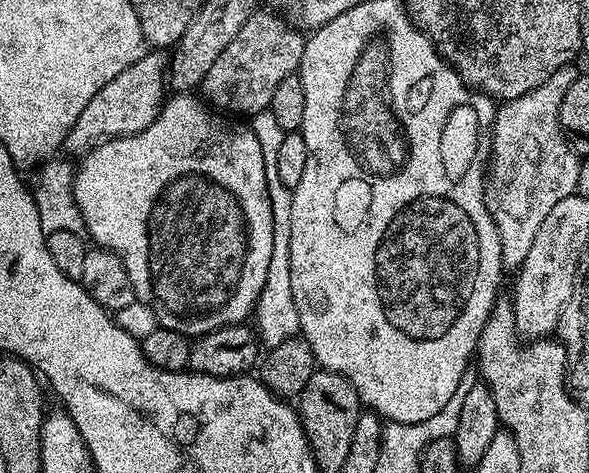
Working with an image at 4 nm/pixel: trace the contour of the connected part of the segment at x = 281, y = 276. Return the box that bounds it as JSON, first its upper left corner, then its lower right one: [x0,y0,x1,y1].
[252,201,302,349]

